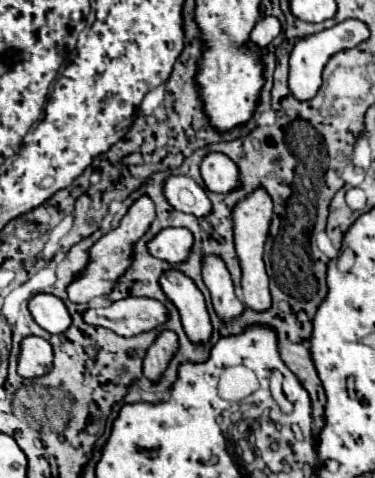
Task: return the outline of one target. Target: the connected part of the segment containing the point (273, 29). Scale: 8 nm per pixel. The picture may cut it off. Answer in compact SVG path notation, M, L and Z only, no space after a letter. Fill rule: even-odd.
M268 16L268 18L262 18L254 26L254 30L250 32L250 42L256 44L258 48L266 48L278 34L280 34L280 22L276 18Z

